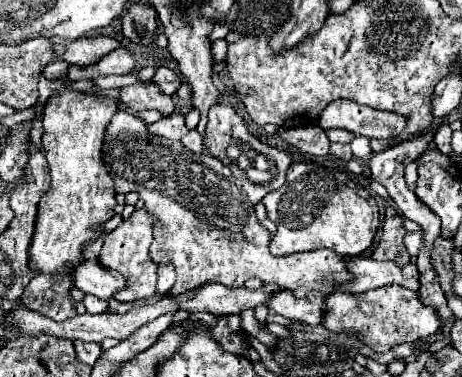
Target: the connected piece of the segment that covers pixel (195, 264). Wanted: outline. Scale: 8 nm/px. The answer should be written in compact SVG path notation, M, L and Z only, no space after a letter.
M116 111L112 121L106 127L102 159L108 167L110 177L114 179L116 193L136 191L138 197L144 201L144 207L156 219L154 225L154 247L150 247L150 257L158 265L174 265L176 269L176 283L170 289L170 297L178 297L188 289L194 289L202 283L220 283L230 289L242 287L246 279L260 277L264 285L276 283L282 289L294 293L296 297L306 297L308 289L318 289L320 293L332 293L332 285L338 281L350 279L346 273L344 257L338 257L334 251L316 249L308 253L294 253L287 256L274 256L268 251L270 233L260 225L254 215L254 205L248 201L246 193L238 185L238 179L232 177L230 169L222 165L216 157L210 155L196 155L188 151L182 143L166 141L158 135L152 135L146 123L132 113Z

